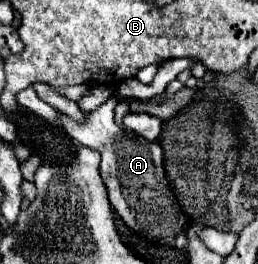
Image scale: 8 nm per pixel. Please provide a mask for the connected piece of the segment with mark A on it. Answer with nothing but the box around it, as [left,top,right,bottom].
[61,58,193,236]

